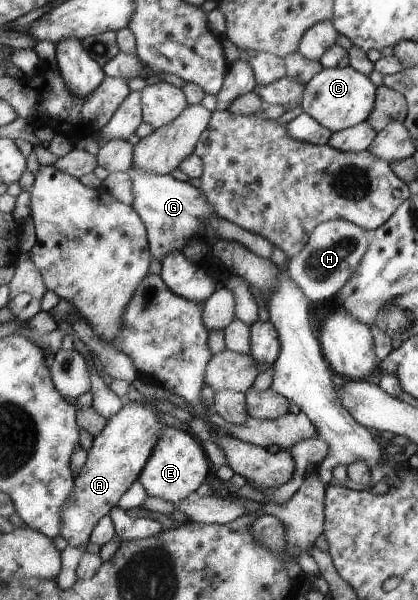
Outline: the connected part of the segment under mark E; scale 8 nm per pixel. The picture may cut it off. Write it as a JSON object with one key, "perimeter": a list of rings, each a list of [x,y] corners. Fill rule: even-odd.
{"perimeter":[[[166,426],[159,434],[157,446],[140,474],[139,481],[148,496],[163,498],[167,502],[176,504],[192,496],[191,492],[195,492],[203,484],[207,472],[209,472],[209,462],[195,436],[189,436],[187,432],[181,432],[181,429]]]}

